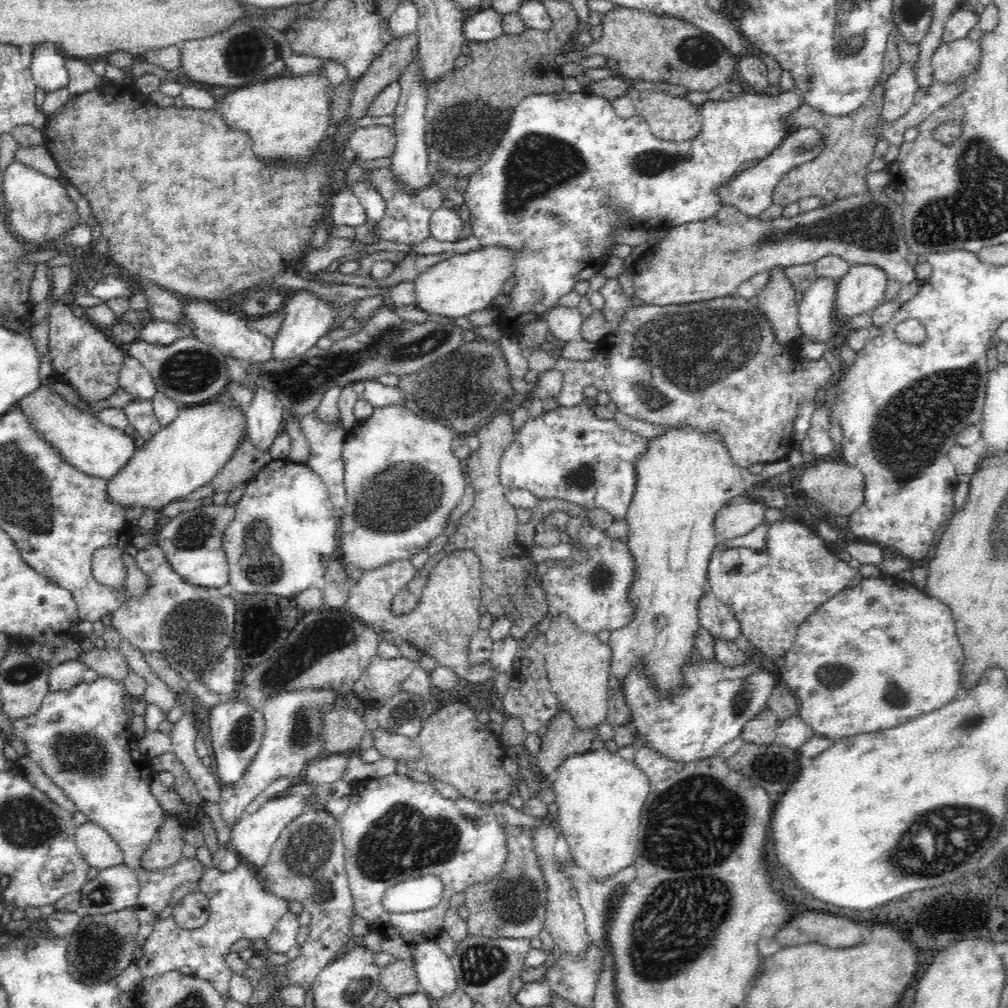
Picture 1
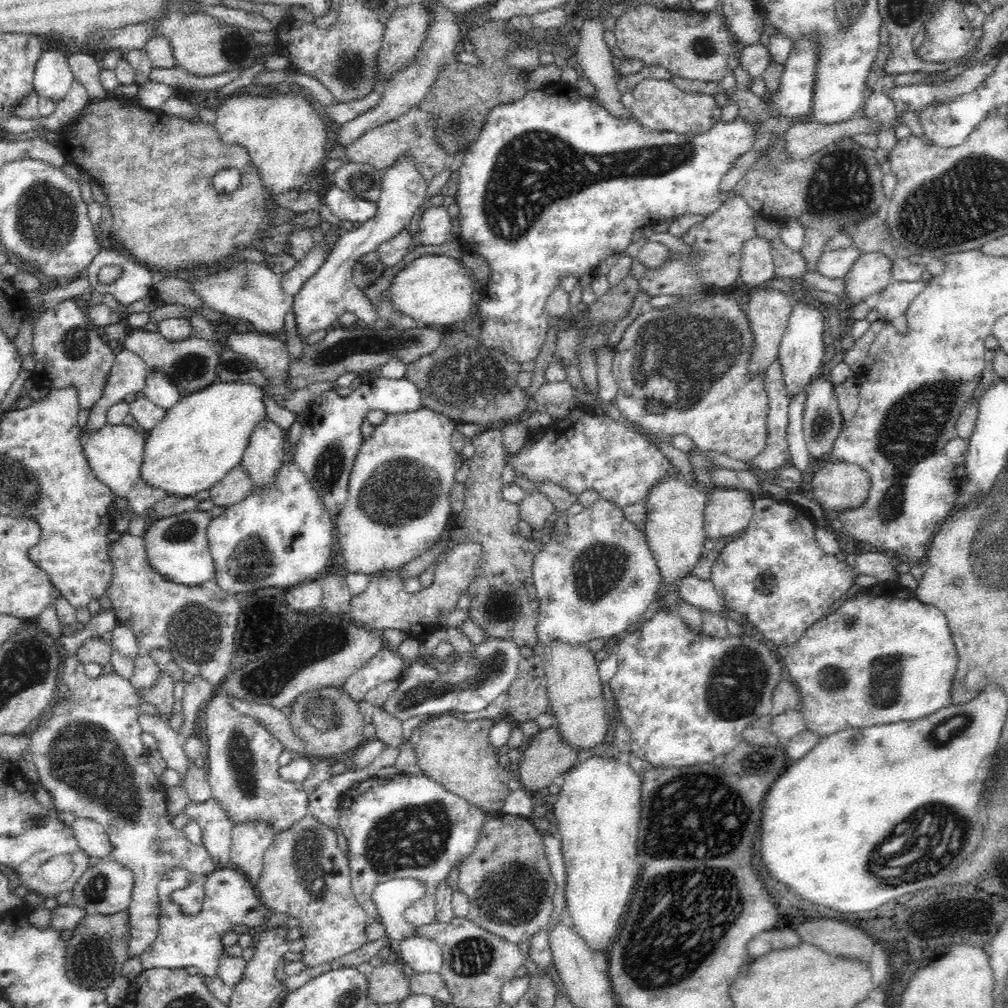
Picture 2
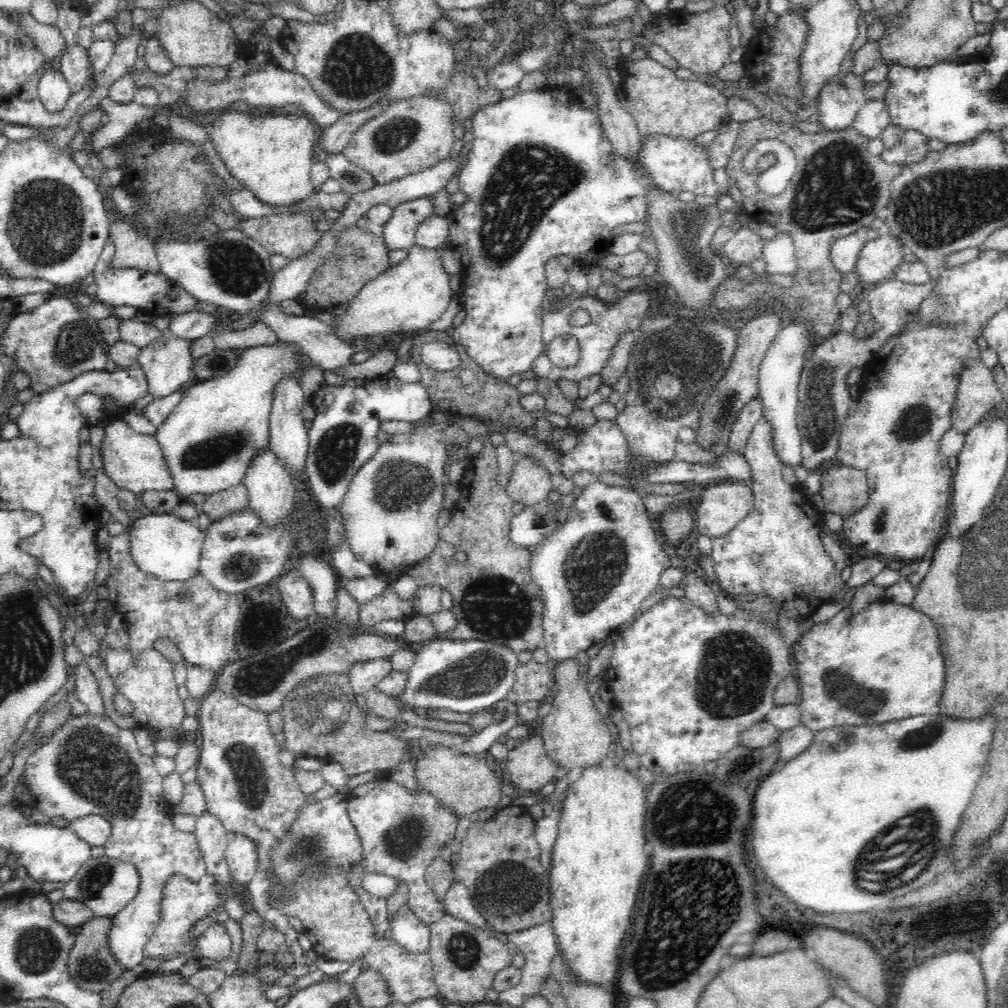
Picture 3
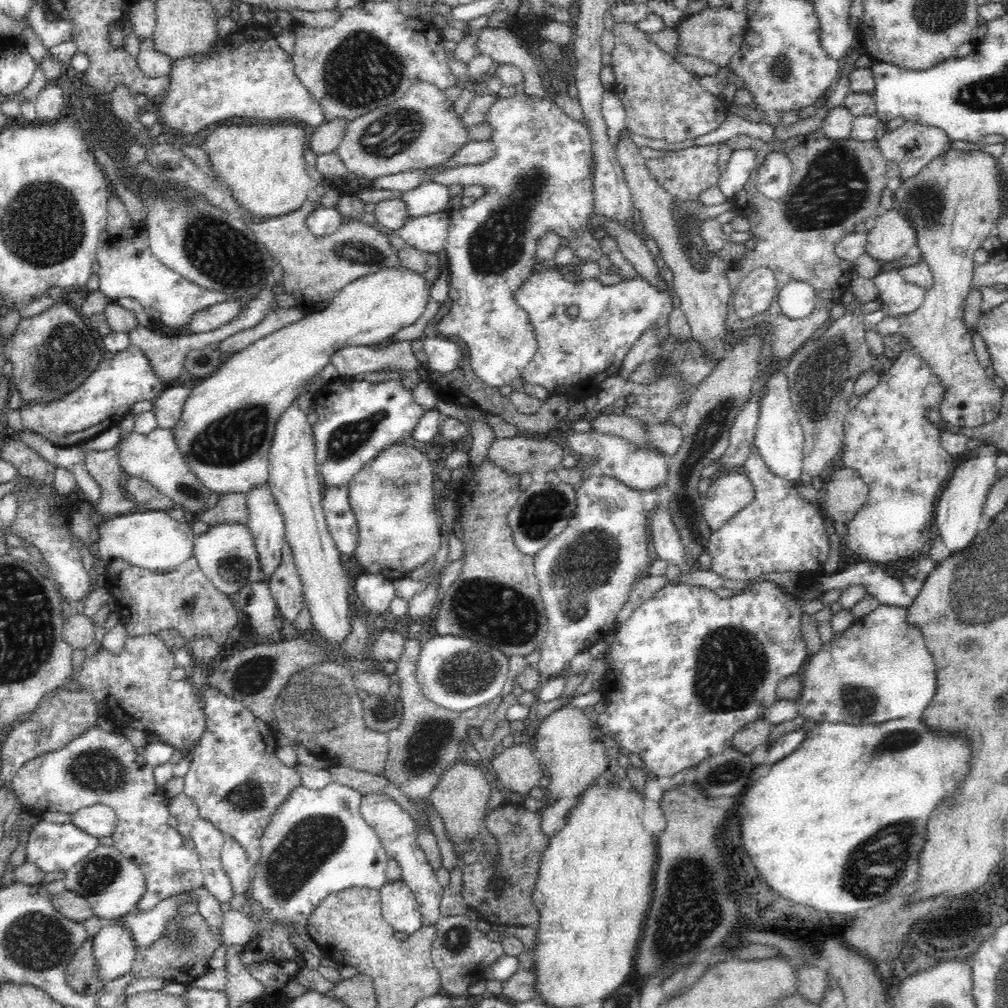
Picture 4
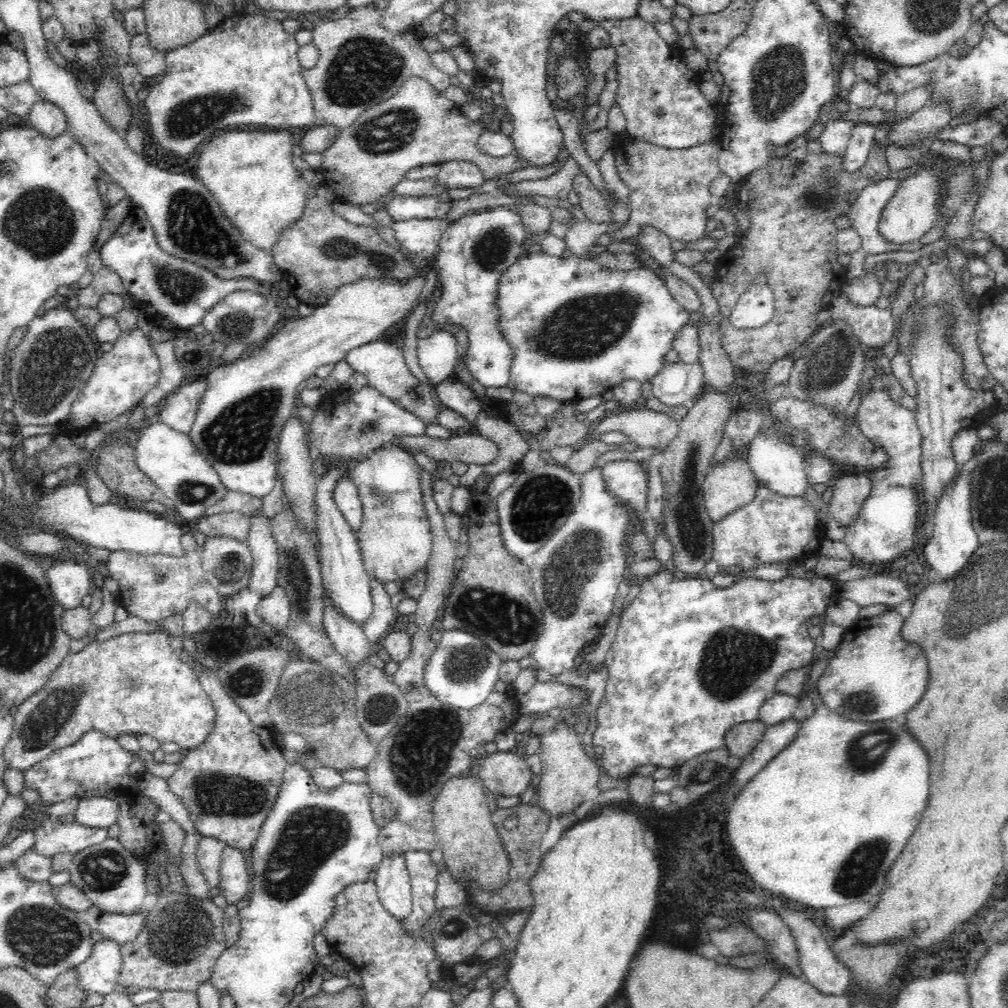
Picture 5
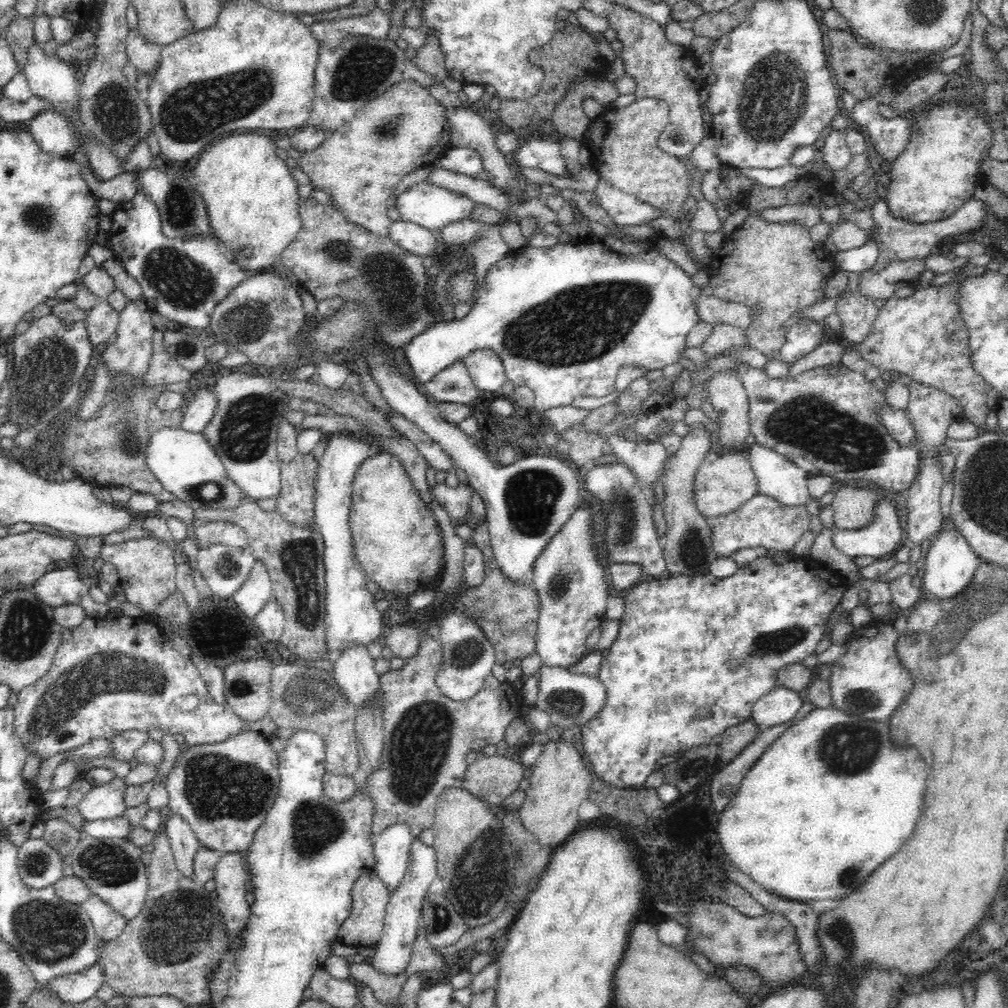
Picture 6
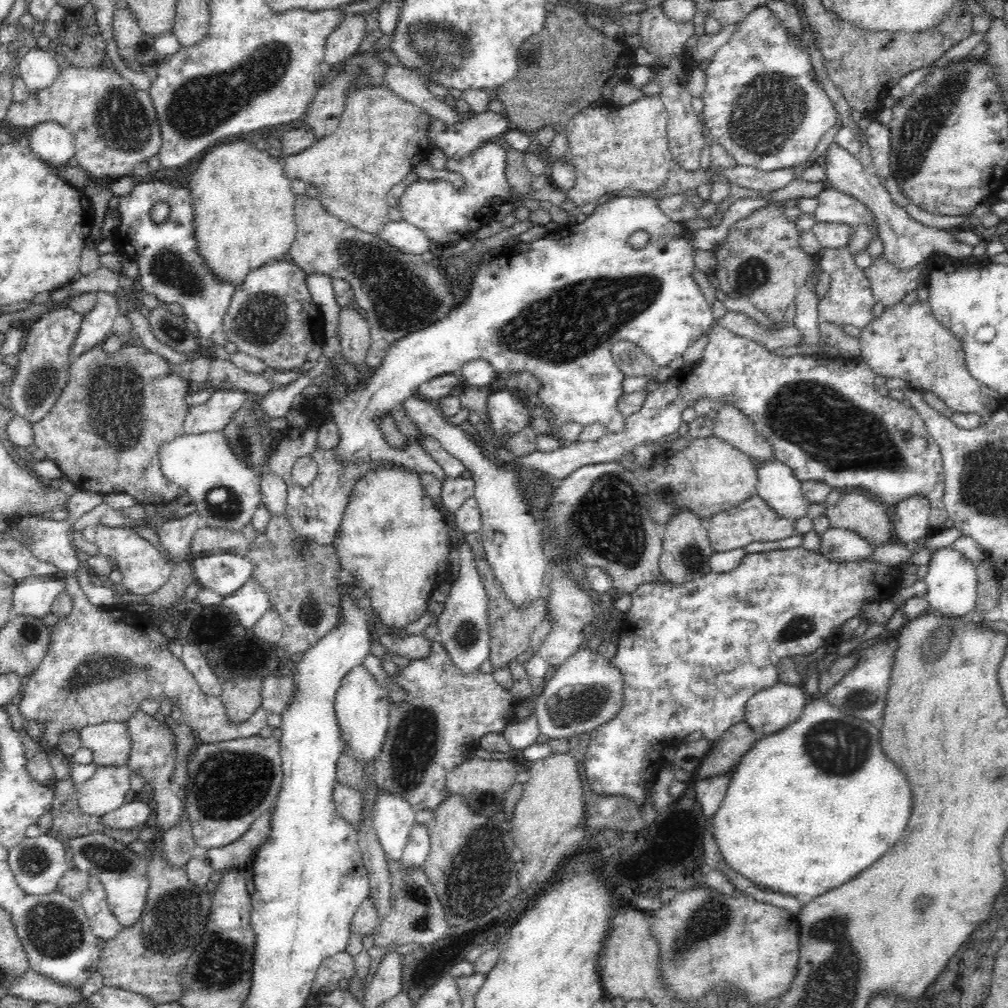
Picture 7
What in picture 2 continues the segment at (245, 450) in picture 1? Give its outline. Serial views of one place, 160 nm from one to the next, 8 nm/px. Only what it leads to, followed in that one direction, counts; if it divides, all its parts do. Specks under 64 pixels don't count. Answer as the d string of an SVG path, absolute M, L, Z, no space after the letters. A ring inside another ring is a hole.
M238 463L222 480L209 488L210 498L218 506L232 506L251 493L252 479L248 472Z

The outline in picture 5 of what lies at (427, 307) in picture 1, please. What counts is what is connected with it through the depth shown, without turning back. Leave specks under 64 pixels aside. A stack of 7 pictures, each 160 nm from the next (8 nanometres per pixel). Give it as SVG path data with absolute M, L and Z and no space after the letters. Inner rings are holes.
M425 274L404 283L398 279L360 279L341 286L331 294L324 306L315 307L309 316L296 316L286 321L263 345L252 349L231 363L215 362L204 377L207 387L202 404L188 432L194 448L217 469L219 479L228 491L262 498L270 494L277 476L277 448L284 423L298 406L298 392L305 380L326 364L335 365L352 350L378 340L390 326L412 313L418 294L425 284Z

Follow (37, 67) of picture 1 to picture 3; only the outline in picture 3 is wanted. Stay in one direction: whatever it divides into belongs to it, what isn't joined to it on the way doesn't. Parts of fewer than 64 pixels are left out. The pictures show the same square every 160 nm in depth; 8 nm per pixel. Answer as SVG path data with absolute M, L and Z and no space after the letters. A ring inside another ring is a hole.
M58 63L54 67L48 67L43 72L38 83L37 92L38 98L48 112L58 112L66 106L72 92L68 81L58 68Z

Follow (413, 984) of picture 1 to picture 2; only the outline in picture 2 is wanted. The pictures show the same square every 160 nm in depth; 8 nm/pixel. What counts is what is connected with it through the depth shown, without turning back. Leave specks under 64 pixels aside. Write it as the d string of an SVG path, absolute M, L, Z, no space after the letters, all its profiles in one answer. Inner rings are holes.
M396 961L382 962L367 976L367 994L370 1001L380 1004L399 1003L410 996L404 967Z

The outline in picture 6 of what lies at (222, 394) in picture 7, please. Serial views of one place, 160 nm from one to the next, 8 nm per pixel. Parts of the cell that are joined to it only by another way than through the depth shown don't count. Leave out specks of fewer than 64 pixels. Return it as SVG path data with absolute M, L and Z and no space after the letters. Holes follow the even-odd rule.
M208 389L196 390L188 395L187 406L182 408L183 419L179 427L188 432L200 433L216 412L218 397Z

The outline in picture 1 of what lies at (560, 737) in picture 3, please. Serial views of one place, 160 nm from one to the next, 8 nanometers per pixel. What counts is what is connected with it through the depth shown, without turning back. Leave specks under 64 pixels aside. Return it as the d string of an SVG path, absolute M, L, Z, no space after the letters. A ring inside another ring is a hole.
M564 615L552 621L545 636L547 639L545 666L549 675L550 690L558 697L560 704L568 710L578 730L589 730L598 726L605 720L608 712L606 702L608 702L608 680L611 673L611 647L601 642L596 635L580 632L571 619Z

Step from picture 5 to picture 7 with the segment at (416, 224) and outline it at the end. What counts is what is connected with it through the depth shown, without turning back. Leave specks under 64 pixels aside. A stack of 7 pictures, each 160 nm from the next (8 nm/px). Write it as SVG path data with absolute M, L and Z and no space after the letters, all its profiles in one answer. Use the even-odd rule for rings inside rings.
M389 220L378 232L380 238L406 255L430 255L432 240L424 231L406 221Z

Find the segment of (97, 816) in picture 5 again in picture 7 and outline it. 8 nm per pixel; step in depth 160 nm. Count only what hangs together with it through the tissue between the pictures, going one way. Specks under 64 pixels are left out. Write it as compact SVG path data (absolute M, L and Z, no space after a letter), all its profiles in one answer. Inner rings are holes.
M98 765L94 776L77 785L77 803L84 814L104 816L124 804L131 772L126 765Z

